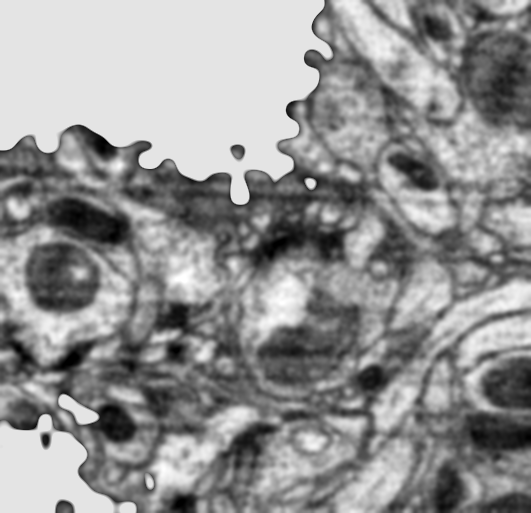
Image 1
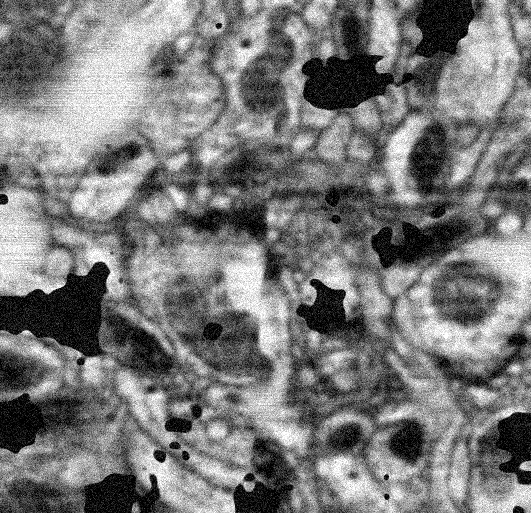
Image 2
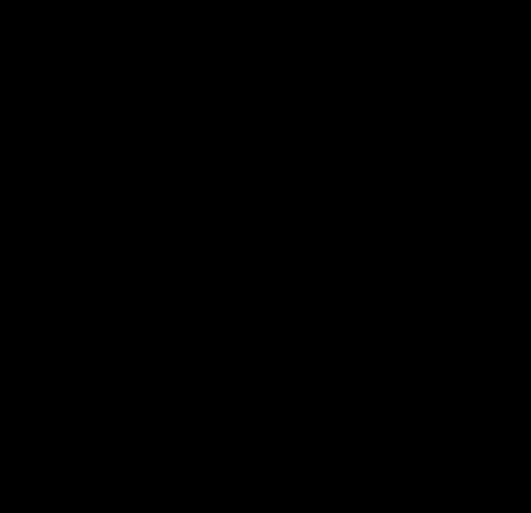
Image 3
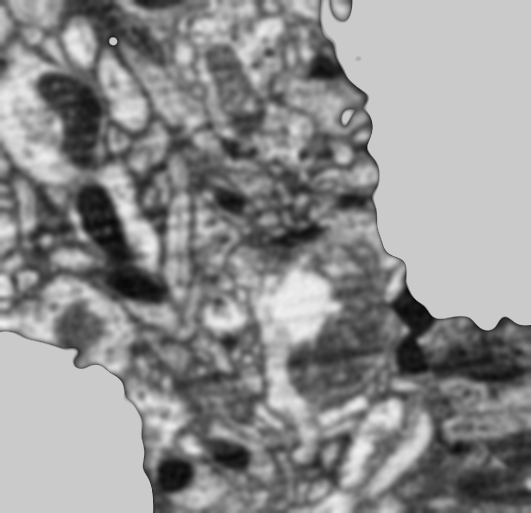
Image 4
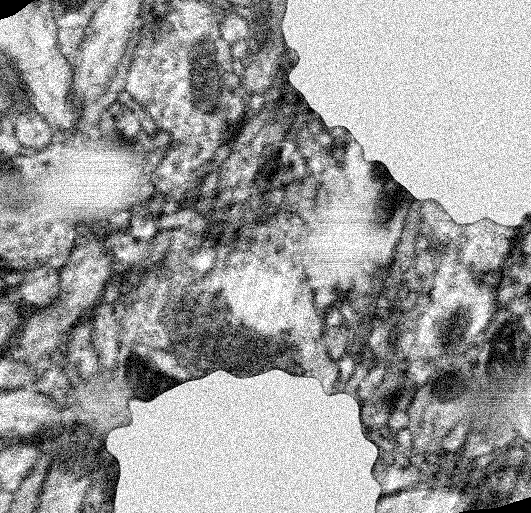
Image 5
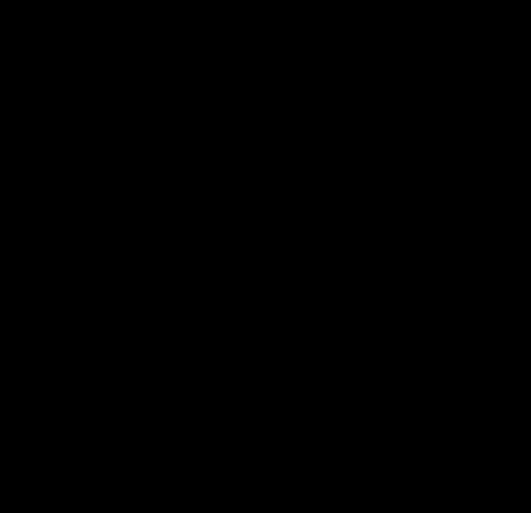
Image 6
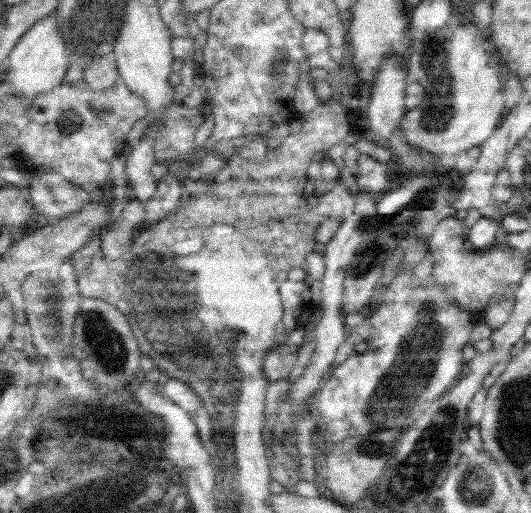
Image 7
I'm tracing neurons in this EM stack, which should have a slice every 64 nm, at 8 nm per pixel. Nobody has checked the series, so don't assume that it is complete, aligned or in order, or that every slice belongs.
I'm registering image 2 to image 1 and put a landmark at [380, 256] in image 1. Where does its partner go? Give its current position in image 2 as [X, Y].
[152, 242]

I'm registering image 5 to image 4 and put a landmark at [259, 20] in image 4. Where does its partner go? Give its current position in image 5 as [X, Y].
[150, 67]

